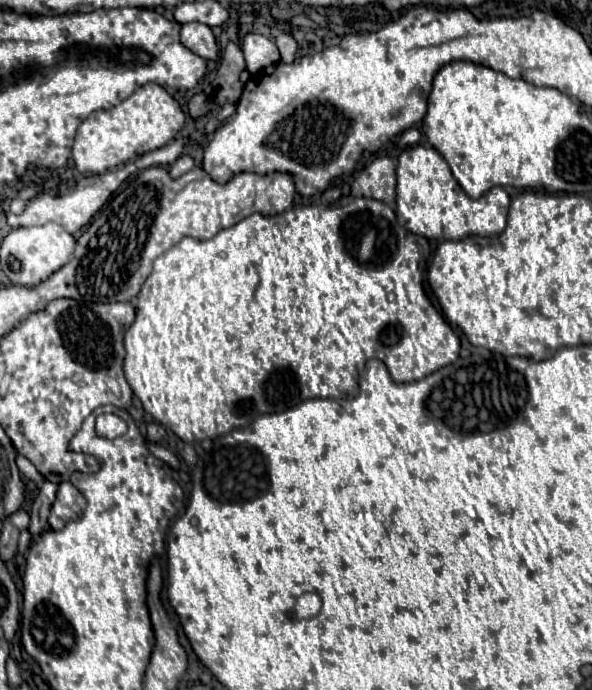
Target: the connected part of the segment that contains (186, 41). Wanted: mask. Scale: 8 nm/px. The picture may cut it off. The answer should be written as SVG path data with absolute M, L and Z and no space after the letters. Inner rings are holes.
M198 22L184 24L180 30L180 38L182 38L182 44L194 54L206 60L216 60L218 46L216 46L212 30L206 24L198 24Z

